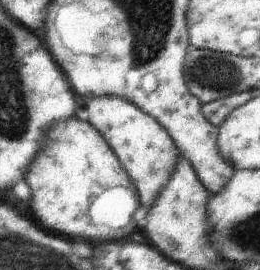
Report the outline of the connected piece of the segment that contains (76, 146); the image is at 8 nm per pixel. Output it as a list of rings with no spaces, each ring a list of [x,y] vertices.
[[[75,114],[73,117],[65,119],[65,121],[53,123],[47,129],[47,137],[45,137],[45,141],[41,145],[41,151],[37,153],[33,163],[29,163],[29,171],[25,173],[23,181],[31,189],[32,197],[29,203],[33,205],[35,213],[37,213],[36,222],[48,231],[58,235],[65,235],[70,241],[75,239],[75,235],[77,235],[77,239],[85,239],[86,242],[92,244],[117,241],[124,238],[128,239],[127,233],[132,232],[130,228],[113,231],[113,229],[105,225],[95,225],[88,216],[88,208],[102,190],[115,189],[115,187],[127,189],[127,191],[131,191],[137,197],[137,201],[139,201],[139,195],[137,189],[131,183],[125,168],[121,165],[121,162],[117,159],[117,156],[113,153],[105,139],[103,139],[103,136],[91,123],[77,118]]]

